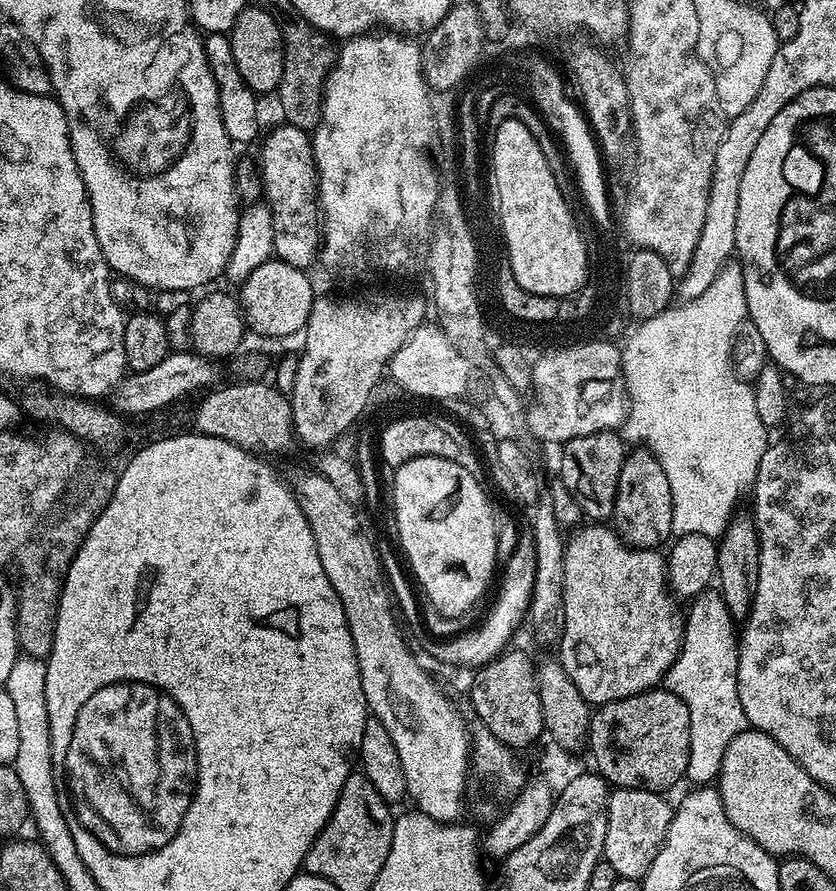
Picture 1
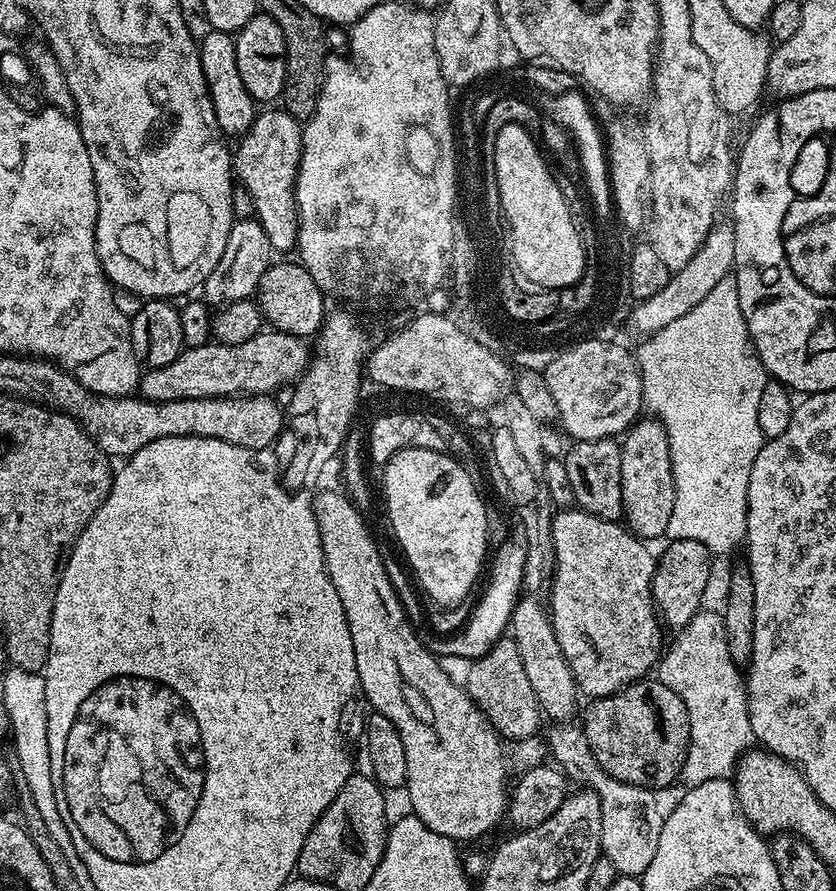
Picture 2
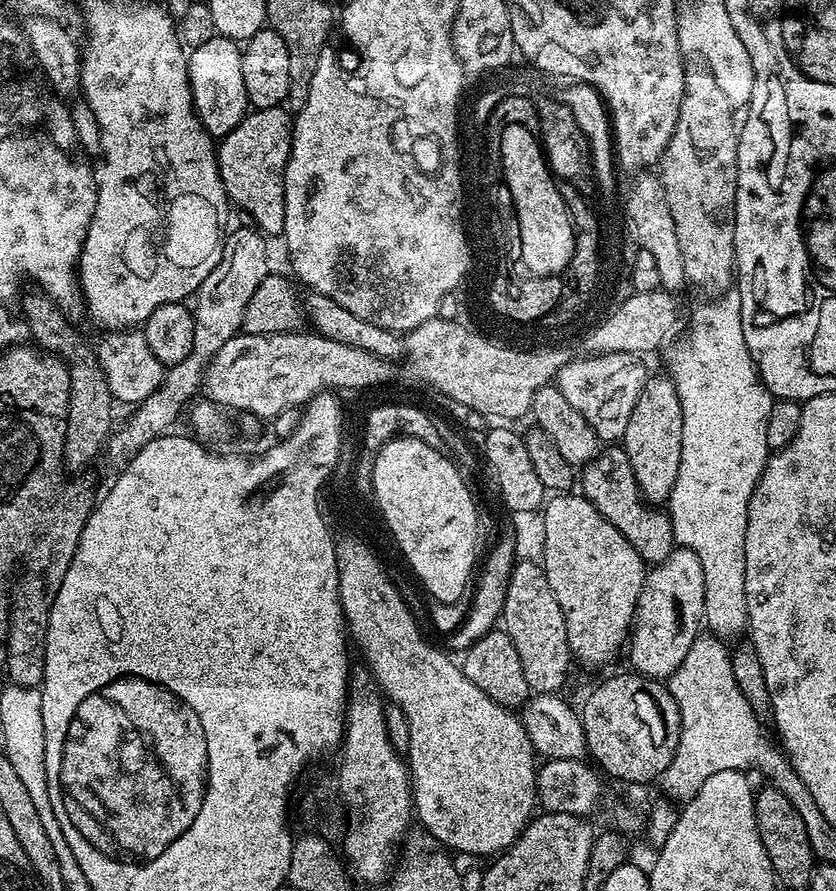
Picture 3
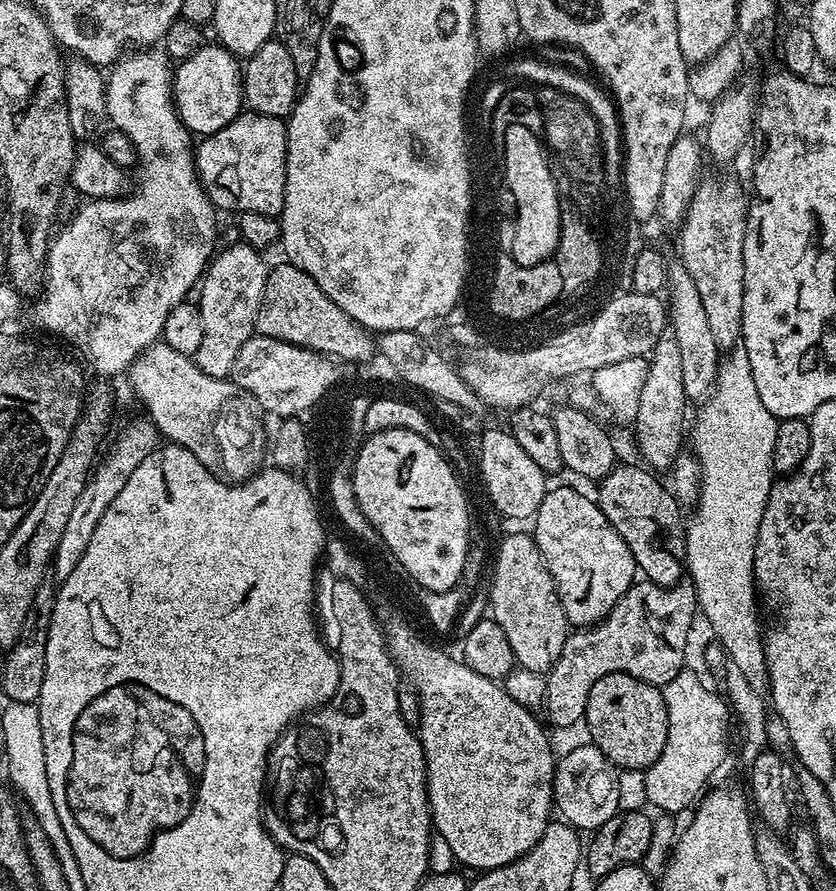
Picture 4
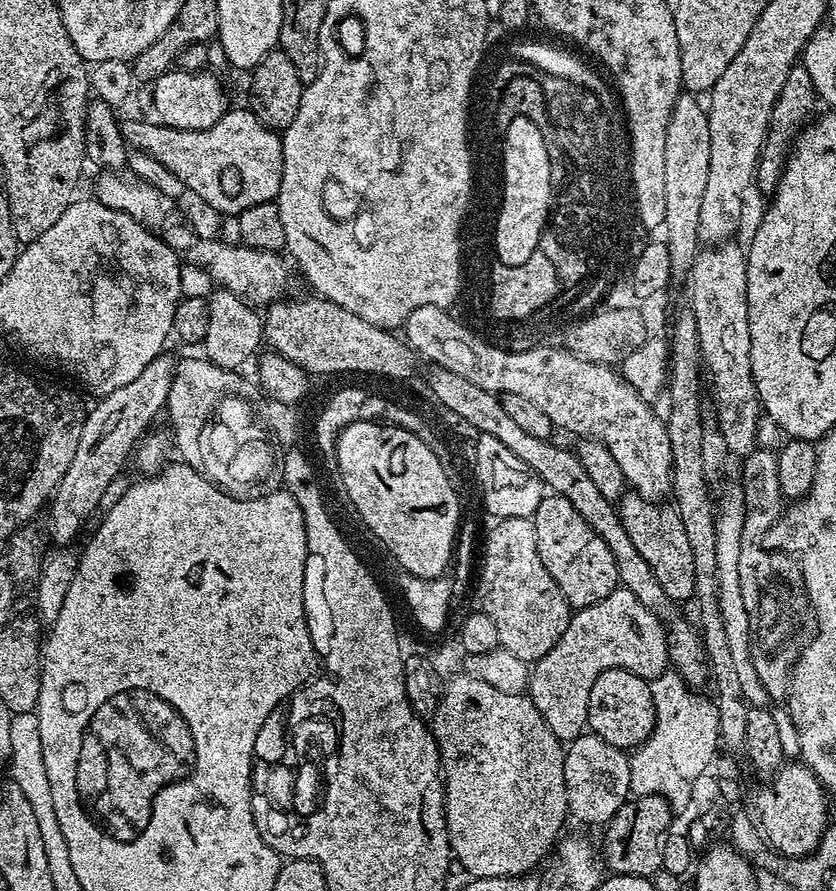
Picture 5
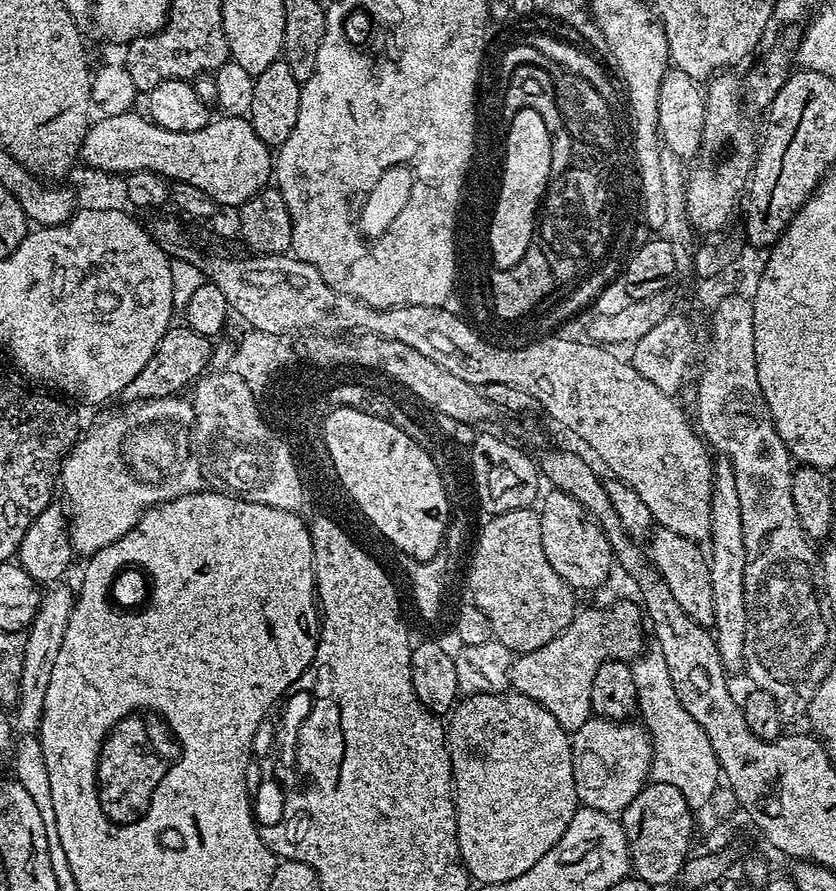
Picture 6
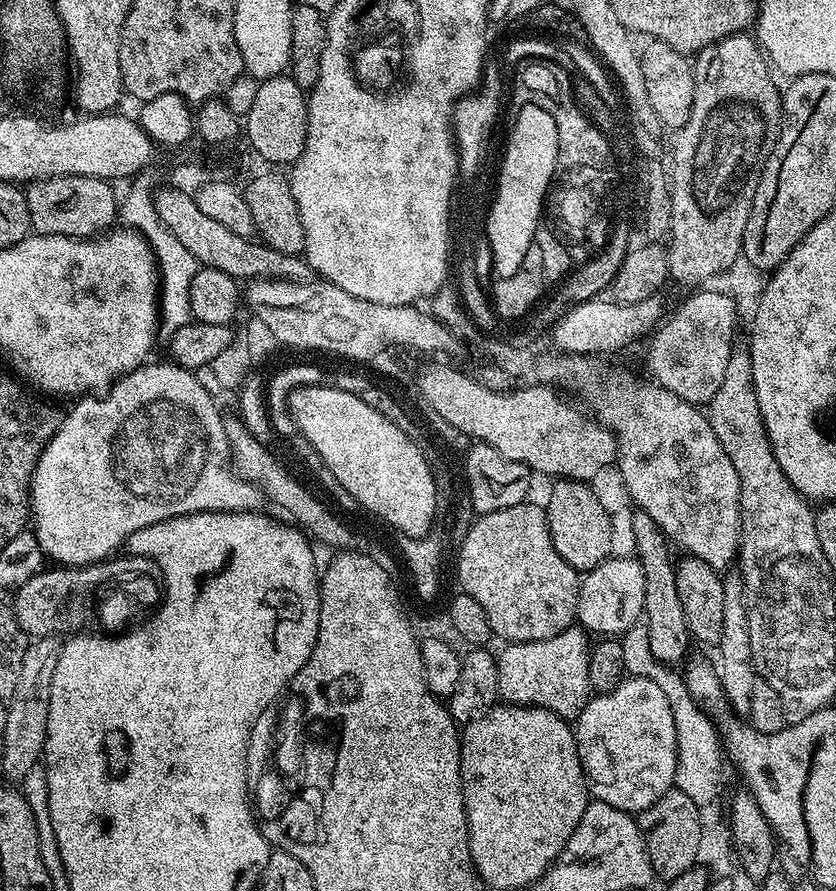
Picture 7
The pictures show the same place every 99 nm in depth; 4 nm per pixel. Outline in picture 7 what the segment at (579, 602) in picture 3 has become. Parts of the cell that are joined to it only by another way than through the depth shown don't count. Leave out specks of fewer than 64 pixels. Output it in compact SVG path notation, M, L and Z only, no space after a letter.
M557 479L548 492L548 529L554 542L554 550L570 562L577 572L585 574L611 557L611 518L602 508L595 489L582 480Z

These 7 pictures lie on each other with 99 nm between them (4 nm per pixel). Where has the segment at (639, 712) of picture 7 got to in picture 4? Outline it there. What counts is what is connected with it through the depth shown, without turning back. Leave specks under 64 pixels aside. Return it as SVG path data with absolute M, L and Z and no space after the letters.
M585 744L585 748L576 748L557 759L556 772L552 775L552 799L554 804L568 804L568 814L564 817L566 821L572 816L568 824L591 834L606 822L610 822L610 818L614 818L621 811L622 804L620 784L616 781L617 769L596 749L595 744Z

